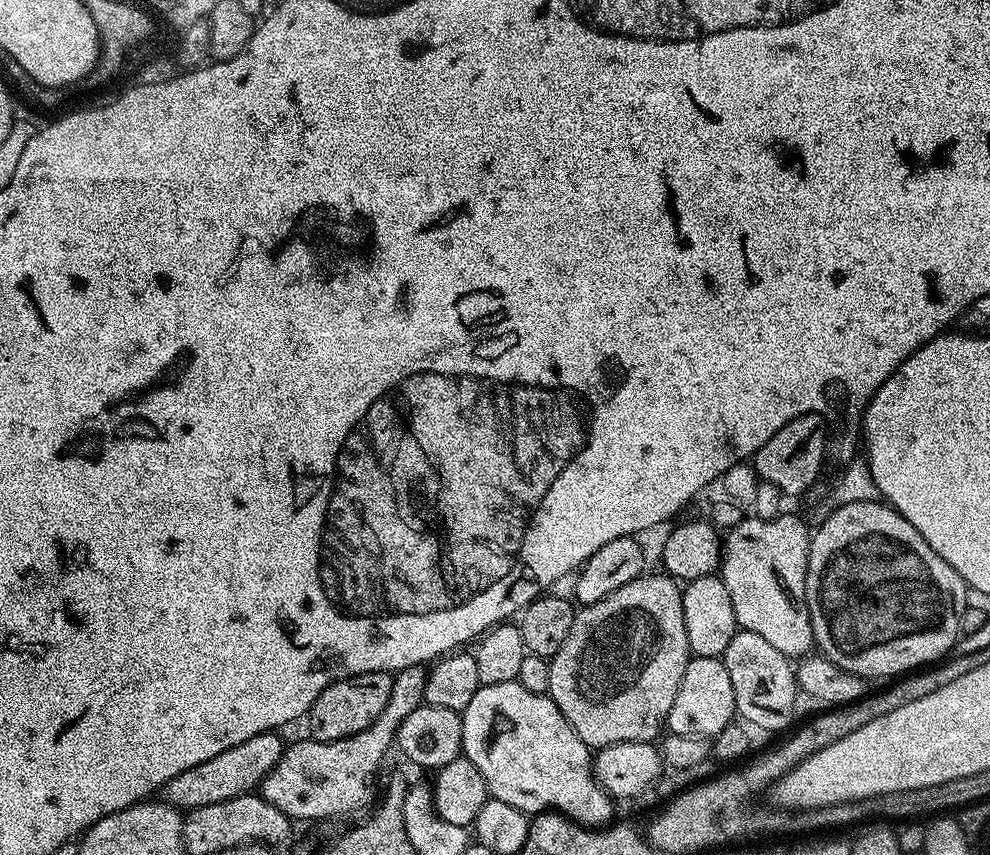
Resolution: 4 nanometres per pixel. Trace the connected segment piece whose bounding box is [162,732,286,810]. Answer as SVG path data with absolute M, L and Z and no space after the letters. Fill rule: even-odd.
M263 732L254 738L246 738L246 742L238 742L238 746L230 746L230 750L222 750L222 754L210 758L210 762L202 762L202 766L194 766L178 774L178 778L172 778L162 789L163 799L178 809L191 810L202 806L214 806L214 802L226 802L230 798L255 793L261 782L268 777L273 766L282 758L286 744L278 737L276 732Z

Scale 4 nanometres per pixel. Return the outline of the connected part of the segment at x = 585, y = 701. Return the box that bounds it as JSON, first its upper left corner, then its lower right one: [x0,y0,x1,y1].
[547,574,690,750]

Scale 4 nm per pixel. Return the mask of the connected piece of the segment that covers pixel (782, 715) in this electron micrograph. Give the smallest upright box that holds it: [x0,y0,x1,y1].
[722,630,798,732]

